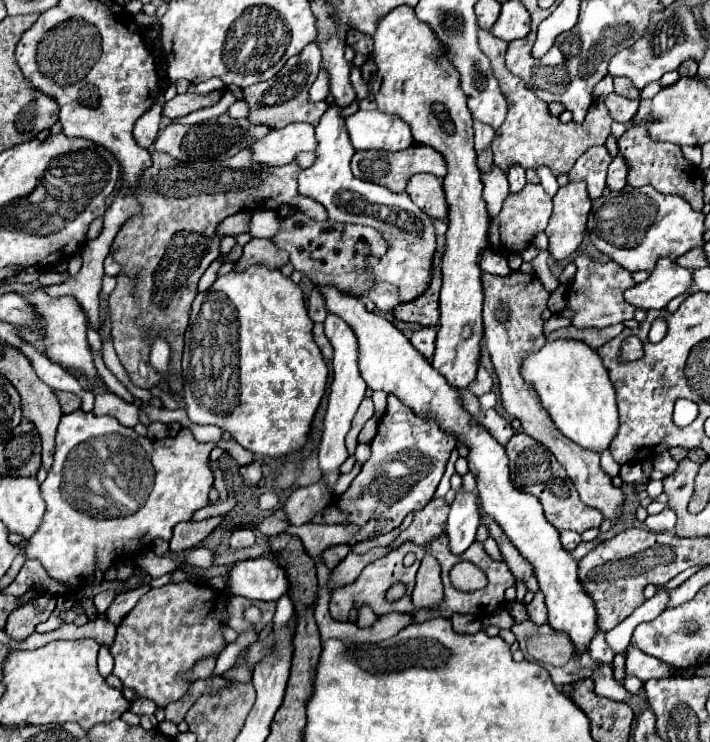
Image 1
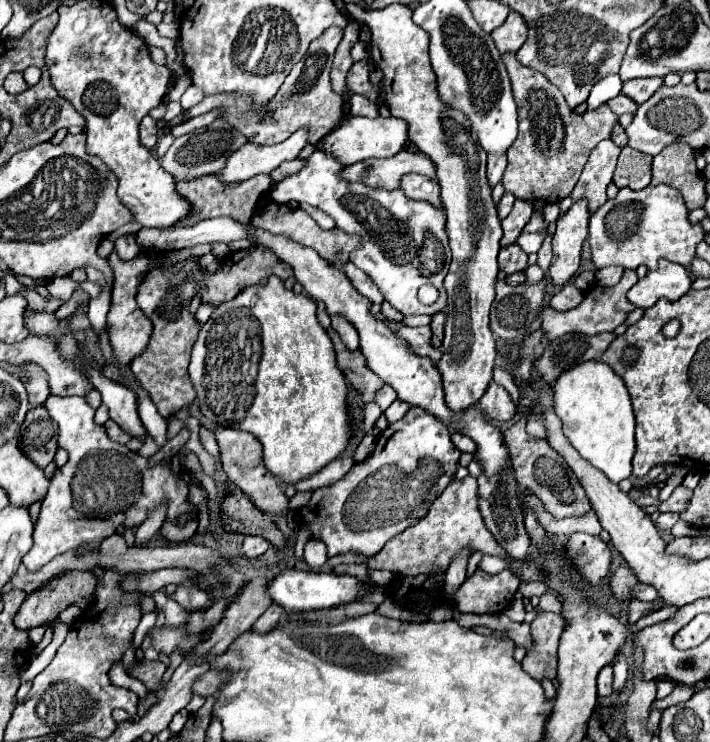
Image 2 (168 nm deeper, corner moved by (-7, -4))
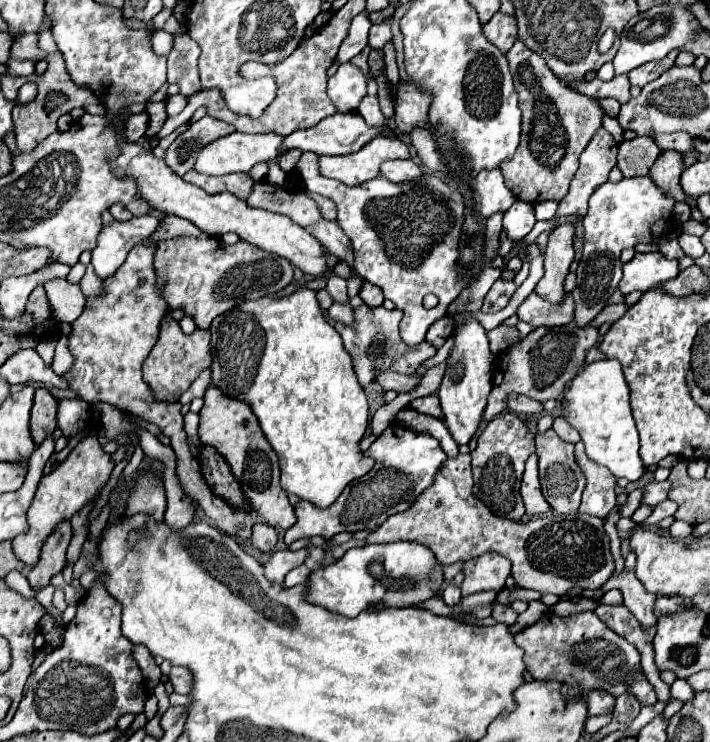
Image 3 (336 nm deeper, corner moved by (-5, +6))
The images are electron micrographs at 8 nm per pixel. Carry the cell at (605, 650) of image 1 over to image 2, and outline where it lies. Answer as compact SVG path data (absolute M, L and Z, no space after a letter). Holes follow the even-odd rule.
M606 664L598 674L598 696L608 696L612 692L612 664Z

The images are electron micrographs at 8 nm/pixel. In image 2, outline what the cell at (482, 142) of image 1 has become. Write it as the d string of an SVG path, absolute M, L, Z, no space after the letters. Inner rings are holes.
M488 154L488 182L490 186L494 186L496 182L502 180L502 174L504 174L504 168L506 168L506 154Z

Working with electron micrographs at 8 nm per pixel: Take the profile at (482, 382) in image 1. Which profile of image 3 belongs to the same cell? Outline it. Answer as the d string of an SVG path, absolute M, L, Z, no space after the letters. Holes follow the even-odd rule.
M512 394L510 400L508 400L508 410L514 412L514 414L522 414L522 416L536 416L536 414L540 414L544 410L544 406L538 400Z

